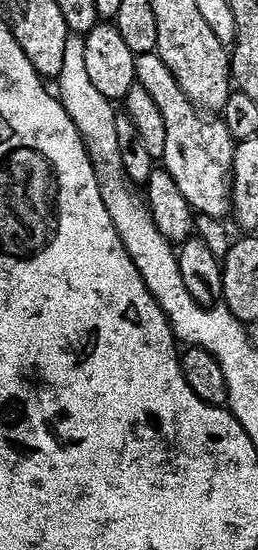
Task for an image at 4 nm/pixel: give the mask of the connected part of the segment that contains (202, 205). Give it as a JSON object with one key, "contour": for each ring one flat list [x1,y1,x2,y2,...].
{"contour":[[156,52,153,54,134,55,134,80,137,85,152,96,152,104,160,108,160,116,164,116,164,152,160,162,164,169,176,180,176,188,180,188,180,194,184,200,188,200,195,212,207,214,213,218,225,219,231,213,232,203,230,201,230,184,232,181,230,169,234,163,234,151,236,140,228,132,226,125,222,123,221,117,214,116,209,122,207,115,199,111,194,103,188,100,188,96,176,84,176,76,168,72,168,64]]}

